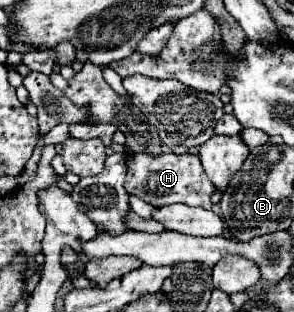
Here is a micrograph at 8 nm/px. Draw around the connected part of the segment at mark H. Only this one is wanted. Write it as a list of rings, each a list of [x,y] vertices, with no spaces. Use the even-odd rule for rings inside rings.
[[[129,154],[127,156],[127,176],[125,176],[125,190],[131,196],[139,196],[141,200],[161,208],[169,204],[189,204],[189,206],[203,206],[213,208],[211,196],[217,192],[211,180],[205,176],[199,156],[193,154],[163,154],[159,158],[145,156],[145,154]]]

